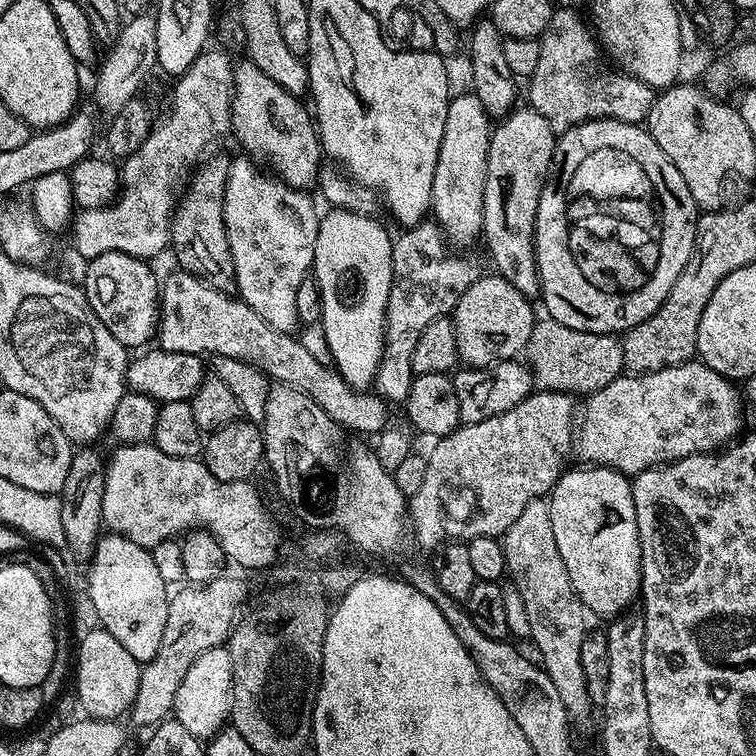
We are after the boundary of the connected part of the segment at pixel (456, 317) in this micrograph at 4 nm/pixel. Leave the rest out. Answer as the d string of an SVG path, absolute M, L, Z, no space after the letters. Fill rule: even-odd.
M482 274L462 294L450 319L456 331L456 354L461 365L489 368L500 360L515 360L527 349L538 319L532 313L533 301L522 295L499 274Z

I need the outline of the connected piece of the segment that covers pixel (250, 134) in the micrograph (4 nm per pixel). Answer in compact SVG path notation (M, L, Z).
M243 62L244 64L237 63L235 65L234 71L232 73L232 127L230 129L231 135L236 135L236 140L241 144L243 151L247 153L249 157L252 158L261 158L260 156L268 156L268 164L273 173L279 179L283 180L284 183L291 186L291 188L298 188L301 190L308 190L317 183L318 177L322 171L322 163L320 164L320 160L322 161L322 149L320 147L320 134L316 126L316 121L314 119L313 113L311 111L308 112L304 109L304 100L299 96L292 96L287 90L283 89L277 82L274 82L274 79L268 78L266 74L262 72L258 68L258 66L252 64L251 62Z

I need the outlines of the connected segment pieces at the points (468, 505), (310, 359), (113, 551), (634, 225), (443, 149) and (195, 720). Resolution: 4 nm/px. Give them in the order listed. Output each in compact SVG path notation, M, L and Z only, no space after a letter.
M534 390L522 402L518 402L518 406L514 406L510 410L506 410L506 414L498 414L494 418L486 418L486 422L478 422L477 424L461 424L459 428L454 429L448 436L441 436L435 441L436 444L432 448L432 452L427 453L428 461L426 462L426 478L422 482L422 487L418 490L418 494L410 497L410 503L406 508L406 516L410 521L410 532L416 535L416 540L424 548L432 548L436 550L445 543L445 541L467 542L474 538L486 538L494 536L503 537L510 526L514 526L514 522L518 519L518 514L522 514L522 510L526 510L526 506L531 500L538 500L547 497L551 493L552 488L560 479L560 473L565 471L566 463L564 459L574 452L574 417L577 415L578 408L572 405L573 397L566 392L545 392L543 390Z
M176 270L160 290L160 322L156 325L155 339L166 352L181 352L200 356L208 352L209 357L225 356L238 358L252 364L277 384L294 386L302 390L330 414L330 418L341 429L352 434L384 431L385 401L368 390L357 390L340 377L335 367L318 362L293 333L274 330L262 314L255 312L245 300L222 292L207 280L193 276L191 272Z
M115 534L101 535L96 544L88 568L88 596L92 599L92 608L96 611L99 627L105 628L134 658L146 662L158 654L158 646L162 646L162 630L166 630L166 614L168 613L168 601L170 599L169 585L162 582L158 570L154 567L154 558L151 551L134 542L125 536Z
M587 120L584 124L574 126L570 130L559 133L556 149L552 155L552 164L548 167L548 181L544 184L542 194L538 198L538 214L534 230L534 250L536 265L540 275L539 299L544 300L547 315L554 322L562 322L562 326L570 326L570 330L593 332L599 336L623 334L629 328L638 326L646 318L650 318L662 306L666 294L670 294L670 286L678 279L678 274L692 257L692 248L696 245L696 221L698 209L682 174L678 174L678 166L666 158L666 154L654 142L647 127L640 124L627 124L621 120Z
M468 90L461 96L453 95L446 110L446 130L438 150L438 166L434 166L431 215L444 231L449 245L460 250L471 249L468 247L475 240L479 241L484 231L489 135L490 117L480 99Z
M221 646L206 650L186 670L186 678L182 678L182 686L178 686L178 698L174 698L172 712L175 720L190 734L194 734L202 742L211 741L217 732L229 723L232 711L232 663L227 647Z

